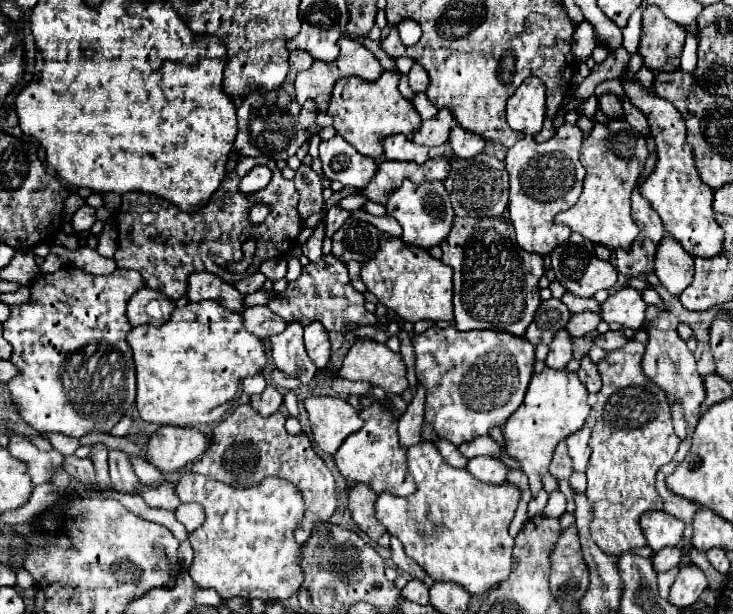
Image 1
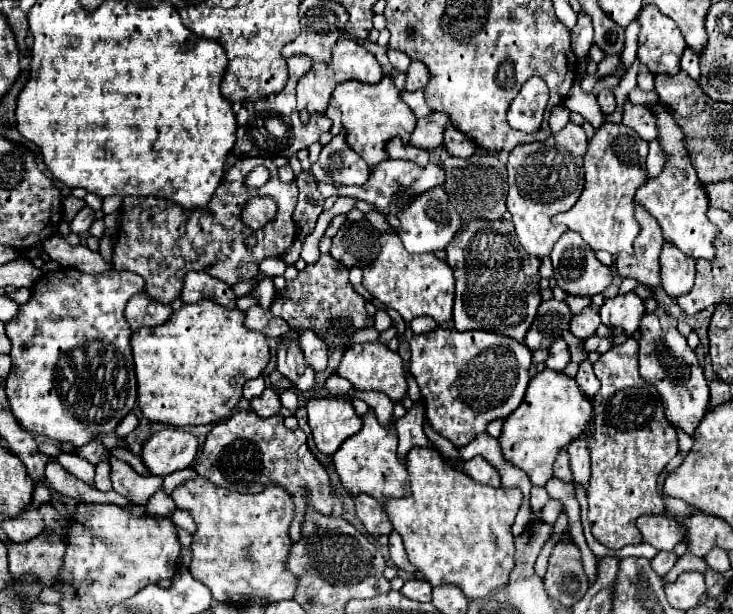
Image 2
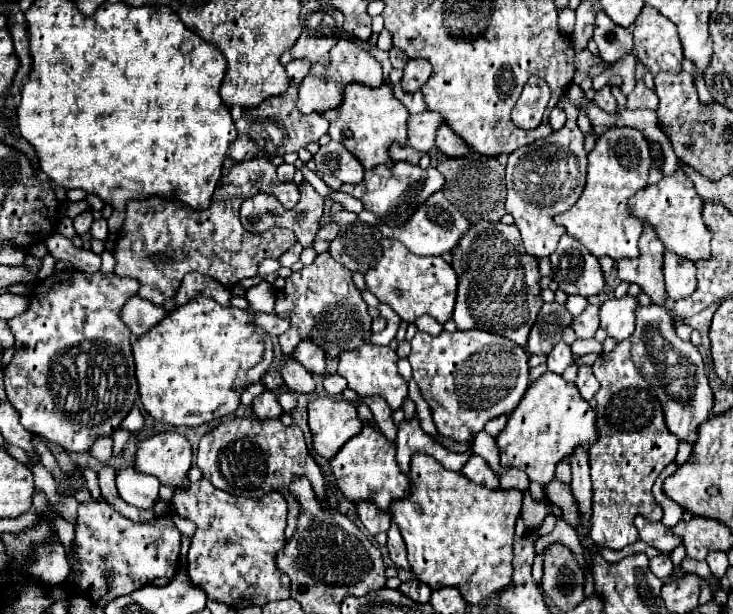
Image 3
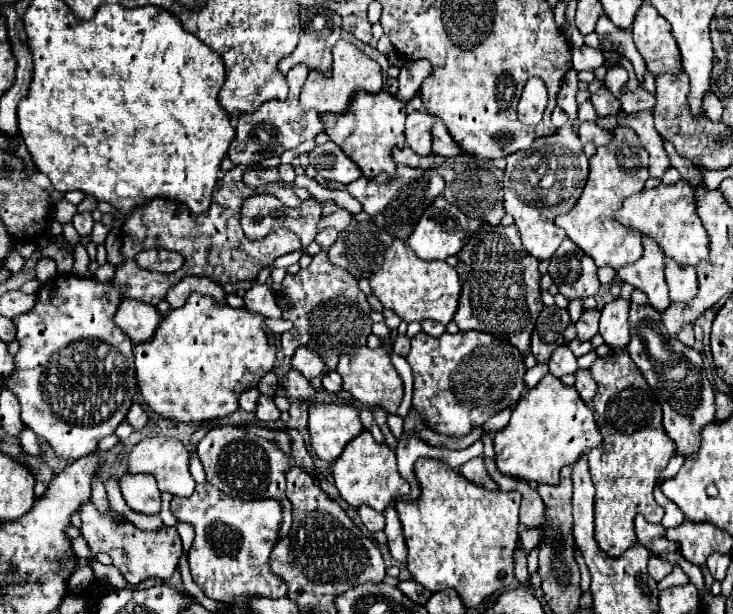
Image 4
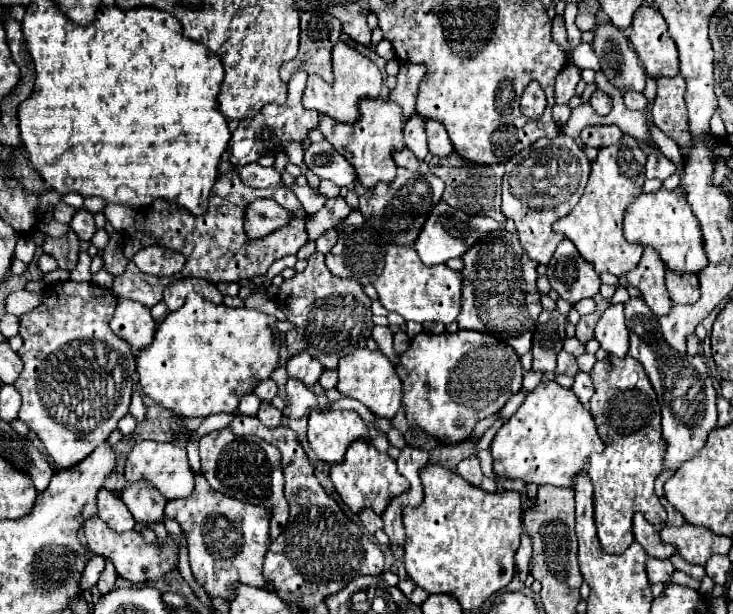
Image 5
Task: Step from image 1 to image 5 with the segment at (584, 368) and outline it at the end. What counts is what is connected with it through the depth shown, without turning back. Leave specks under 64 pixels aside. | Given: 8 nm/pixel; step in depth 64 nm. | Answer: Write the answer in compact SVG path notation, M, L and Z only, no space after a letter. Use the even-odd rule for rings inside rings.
M578 372L572 390L576 392L576 396L578 396L578 400L580 400L582 404L588 404L590 398L592 398L592 394L594 394L594 384L592 384L590 374L586 374L586 372Z

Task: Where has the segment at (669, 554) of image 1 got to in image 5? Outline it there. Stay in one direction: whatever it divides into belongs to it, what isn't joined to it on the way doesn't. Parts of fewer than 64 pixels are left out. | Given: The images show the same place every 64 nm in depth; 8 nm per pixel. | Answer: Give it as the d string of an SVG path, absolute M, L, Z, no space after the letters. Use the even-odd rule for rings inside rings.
M648 558L646 560L646 572L648 572L648 580L652 584L656 582L668 582L670 574L674 572L674 566L670 564L670 560L658 560L658 558Z

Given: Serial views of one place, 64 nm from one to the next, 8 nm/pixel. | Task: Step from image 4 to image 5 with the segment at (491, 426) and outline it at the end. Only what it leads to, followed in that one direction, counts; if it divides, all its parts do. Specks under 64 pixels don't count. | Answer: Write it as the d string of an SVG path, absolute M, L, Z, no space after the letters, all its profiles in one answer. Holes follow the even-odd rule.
M522 390L522 392L518 392L516 396L512 396L512 398L508 400L508 404L500 410L498 422L502 422L502 424L504 424L504 422L506 422L506 420L508 420L508 418L518 410L518 408L520 408L520 404L524 402L524 398L526 398L526 392L524 392L524 390Z

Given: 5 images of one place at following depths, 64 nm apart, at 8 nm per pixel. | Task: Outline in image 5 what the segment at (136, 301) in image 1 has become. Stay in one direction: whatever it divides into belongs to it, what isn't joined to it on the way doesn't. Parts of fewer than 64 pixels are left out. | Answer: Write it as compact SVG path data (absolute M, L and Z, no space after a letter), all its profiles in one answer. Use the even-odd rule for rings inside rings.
M120 300L110 322L110 328L118 336L122 336L134 352L138 352L138 348L144 348L152 342L156 322L144 304L134 300Z

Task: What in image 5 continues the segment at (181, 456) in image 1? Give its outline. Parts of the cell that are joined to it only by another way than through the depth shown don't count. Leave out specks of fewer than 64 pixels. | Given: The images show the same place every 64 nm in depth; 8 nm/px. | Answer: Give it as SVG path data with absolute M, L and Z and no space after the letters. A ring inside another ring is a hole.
M154 440L136 442L132 452L128 454L124 476L128 482L136 482L136 480L146 478L148 482L152 482L158 488L158 492L166 500L188 498L194 490L194 474L188 466L186 448L182 444L176 444L176 442L154 442Z

